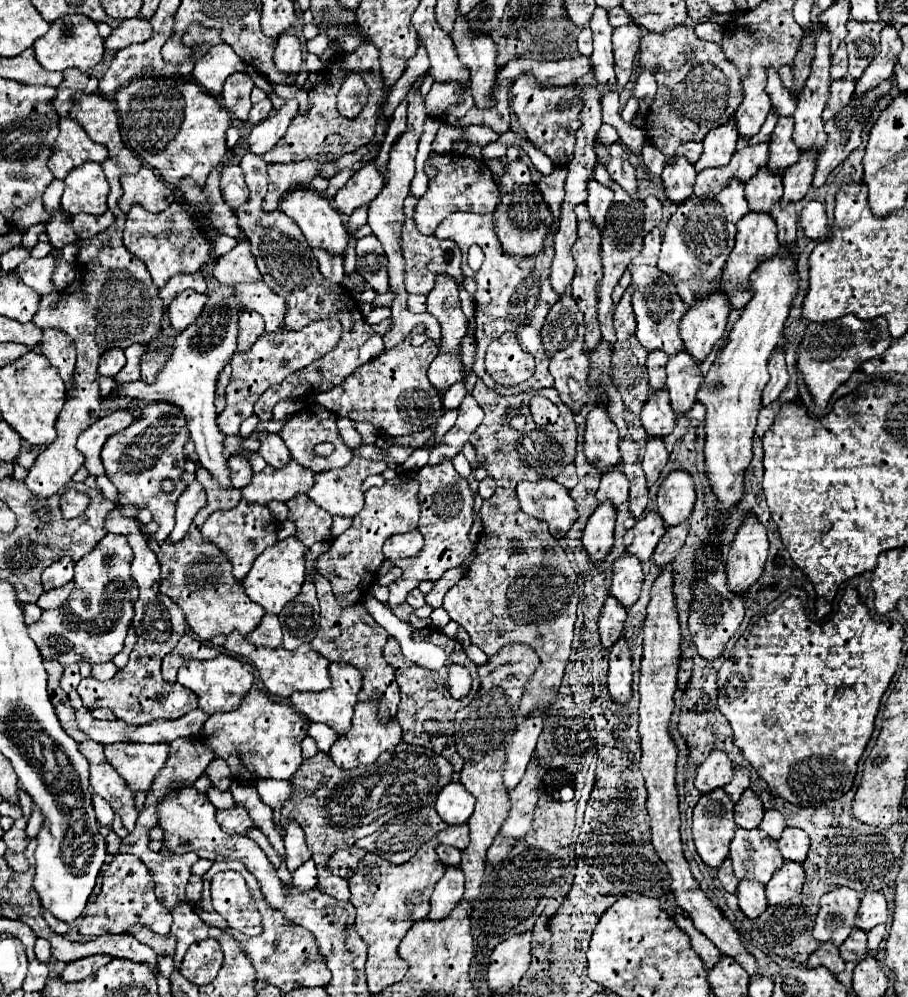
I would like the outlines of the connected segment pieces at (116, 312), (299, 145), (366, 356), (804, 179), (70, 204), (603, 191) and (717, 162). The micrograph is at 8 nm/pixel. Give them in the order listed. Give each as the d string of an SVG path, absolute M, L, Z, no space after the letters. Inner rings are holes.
M90 239L82 243L82 251L76 259L76 279L66 289L56 295L46 295L40 301L40 309L34 315L36 327L60 329L74 339L76 345L76 369L74 369L74 387L68 389L66 405L58 415L56 431L58 437L50 443L34 461L24 479L26 487L38 497L48 499L64 489L72 475L84 465L84 455L76 449L78 435L96 423L102 415L100 409L100 389L96 383L98 357L110 347L128 347L132 343L148 343L158 337L162 323L162 301L158 299L158 287L150 283L146 265L130 255L126 247L118 245L100 245L90 247Z
M362 43L362 47L358 47L358 51L338 53L334 57L334 61L330 59L322 71L322 83L318 83L314 89L308 91L310 109L306 113L298 113L292 119L286 135L276 143L276 147L266 151L266 155L262 155L262 159L272 165L272 163L290 163L290 161L308 159L308 157L314 157L318 153L332 153L334 157L338 157L342 153L350 153L350 151L370 143L374 129L376 129L376 117L378 117L378 107L380 107L382 87L384 87L382 77L380 77L380 69L378 69L380 67L378 55L380 53L372 43ZM346 67L364 67L358 73L362 75L362 79L370 87L370 97L366 101L366 107L362 109L362 115L358 115L358 119L346 119L336 109L338 87L340 87L342 79L350 73Z
M370 333L368 341L360 347L360 365L368 363L370 359L378 357L384 351L384 343L382 343L382 335L380 333Z
M806 149L802 153L802 157L798 159L798 163L794 163L794 167L786 169L782 179L784 179L784 199L786 201L798 201L802 199L812 183L812 175L814 175L814 163L816 163L816 149Z
M84 163L68 173L64 179L66 189L62 195L62 209L70 215L90 213L102 215L108 211L108 181L98 163Z
M594 177L588 179L586 187L588 187L588 201L586 201L586 205L588 205L588 209L590 209L592 217L594 217L594 223L602 229L606 211L612 205L612 191L610 191L610 187L594 181Z
M724 123L722 127L716 127L710 131L704 139L704 153L694 165L696 171L708 169L708 167L724 167L730 163L738 141L738 129L736 123Z

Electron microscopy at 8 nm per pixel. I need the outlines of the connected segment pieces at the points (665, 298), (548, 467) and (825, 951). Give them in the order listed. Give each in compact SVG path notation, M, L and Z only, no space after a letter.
M654 227L644 237L644 251L628 267L632 273L632 285L636 287L636 291L632 295L632 305L634 305L636 323L638 323L636 337L642 343L642 347L648 351L662 349L668 355L674 355L674 353L682 351L682 339L678 335L678 323L680 323L682 315L686 313L686 305L682 303L682 299L678 299L678 293L676 293L672 279L664 271L658 271L658 267L656 267L656 259L660 253L660 239L662 239L660 229Z
M478 379L472 395L478 401L478 405L484 409L484 421L470 435L470 443L478 453L478 465L482 465L482 461L488 463L488 475L496 479L498 487L514 489L520 481L554 479L568 463L574 461L576 423L574 423L574 413L562 401L556 401L560 409L560 417L554 425L542 427L536 425L532 417L528 417L524 431L514 431L502 421L502 415L498 415L498 395L492 389L488 389L482 383L482 379Z
M822 943L808 959L808 967L814 969L818 965L824 965L830 973L838 975L840 971L844 971L844 959L840 957L840 951L834 943Z

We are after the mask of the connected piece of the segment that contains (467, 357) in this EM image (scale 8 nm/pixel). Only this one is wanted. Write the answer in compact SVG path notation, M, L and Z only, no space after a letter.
M470 337L462 339L462 361L464 361L464 373L472 371L472 363L476 357L476 343Z

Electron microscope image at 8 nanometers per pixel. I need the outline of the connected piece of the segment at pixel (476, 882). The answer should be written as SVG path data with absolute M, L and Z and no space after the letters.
M508 643L498 651L496 657L490 657L488 663L478 665L480 689L476 691L474 699L456 713L454 737L456 749L464 757L464 769L460 771L460 783L474 795L476 809L468 819L470 827L470 845L462 851L462 865L460 869L466 875L466 893L464 899L474 901L480 893L480 881L484 875L486 851L492 845L494 837L500 831L502 821L510 811L508 791L502 783L502 767L506 763L506 743L510 743L514 729L516 729L516 711L520 707L520 699L524 693L524 685L530 681L538 667L540 659L534 649L526 647L524 643Z

